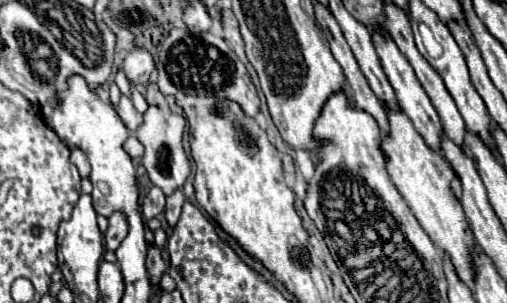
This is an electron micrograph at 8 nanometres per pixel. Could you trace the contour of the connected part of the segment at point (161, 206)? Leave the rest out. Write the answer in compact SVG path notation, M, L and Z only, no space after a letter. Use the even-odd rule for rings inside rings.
M151 186L143 198L143 216L149 220L159 216L163 210L165 210L165 194L161 192L161 188Z

